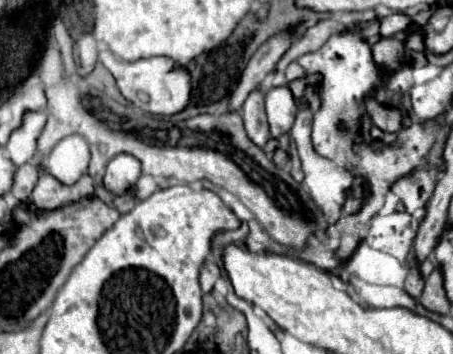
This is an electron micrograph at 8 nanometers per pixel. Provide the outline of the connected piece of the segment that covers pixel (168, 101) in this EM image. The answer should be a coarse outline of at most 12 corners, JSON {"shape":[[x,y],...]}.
{"shape":[[171,58],[99,60],[121,94],[143,112],[187,106],[189,74]]}

